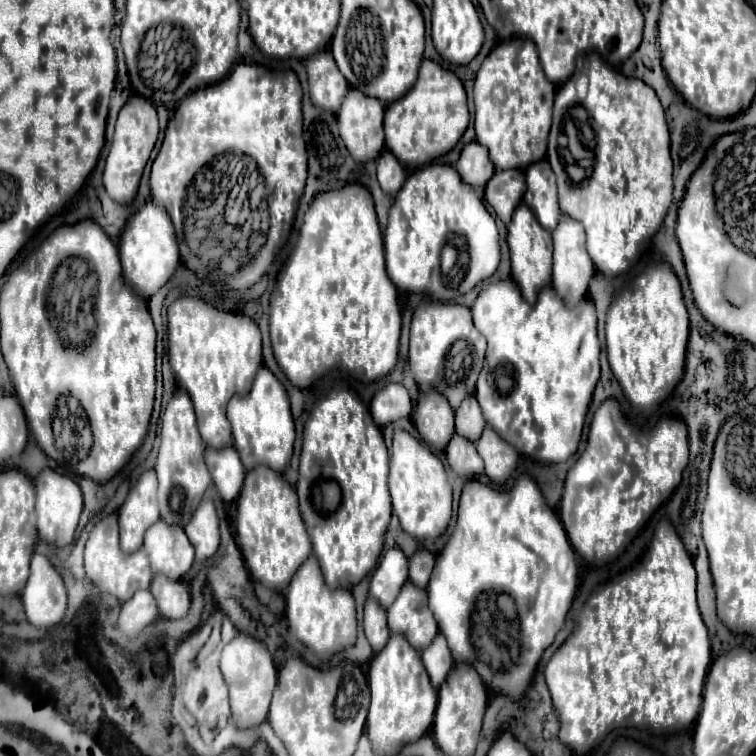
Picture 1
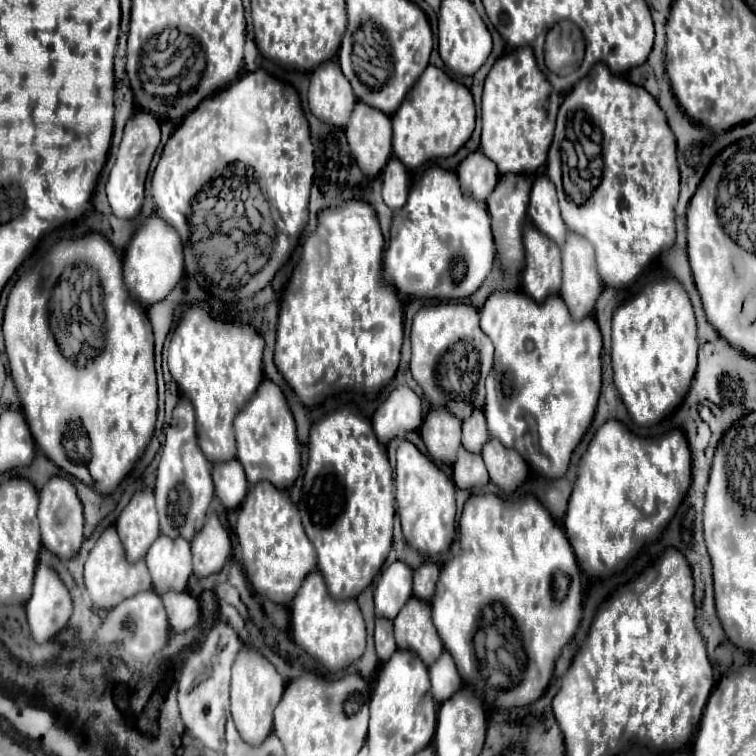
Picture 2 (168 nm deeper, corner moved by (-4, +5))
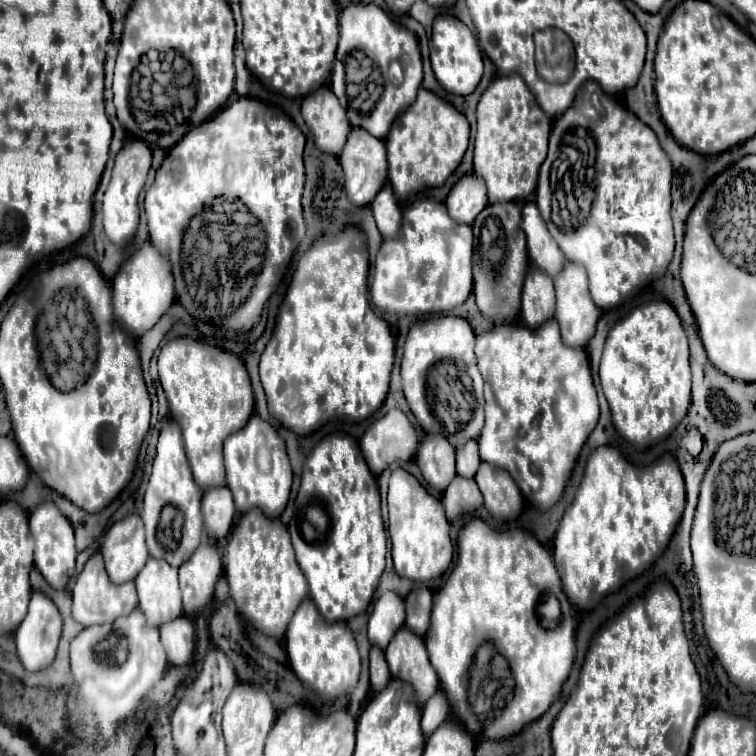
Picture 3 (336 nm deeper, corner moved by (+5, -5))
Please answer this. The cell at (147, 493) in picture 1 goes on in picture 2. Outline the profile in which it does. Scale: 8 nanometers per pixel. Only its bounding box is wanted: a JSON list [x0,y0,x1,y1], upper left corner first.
[115,489,159,563]

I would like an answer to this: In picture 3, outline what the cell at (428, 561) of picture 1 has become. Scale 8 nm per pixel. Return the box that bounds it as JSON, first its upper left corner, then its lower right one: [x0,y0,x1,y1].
[406,587,432,637]

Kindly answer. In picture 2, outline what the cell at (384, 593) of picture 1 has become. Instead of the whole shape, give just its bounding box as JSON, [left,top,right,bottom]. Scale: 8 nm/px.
[375,561,413,619]

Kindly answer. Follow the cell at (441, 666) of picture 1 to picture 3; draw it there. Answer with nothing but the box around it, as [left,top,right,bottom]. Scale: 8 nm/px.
[422,691,450,735]

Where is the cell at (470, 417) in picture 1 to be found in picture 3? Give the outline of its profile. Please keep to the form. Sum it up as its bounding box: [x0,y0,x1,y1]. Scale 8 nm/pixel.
[456,441,480,479]

